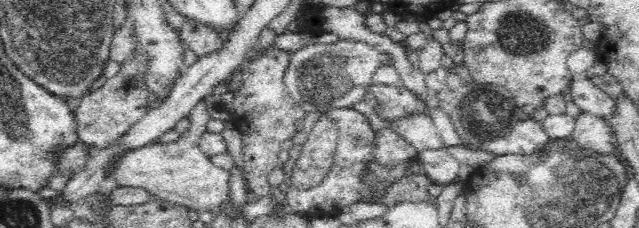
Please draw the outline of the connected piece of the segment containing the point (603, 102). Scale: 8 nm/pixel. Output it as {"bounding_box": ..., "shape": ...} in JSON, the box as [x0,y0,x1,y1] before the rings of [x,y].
{"bounding_box":[570,77,616,127],"shape":[[[573,77],[570,87],[570,94],[573,97],[572,102],[574,104],[576,103],[583,112],[589,112],[597,116],[597,118],[603,118],[612,127],[611,118],[616,108],[614,99],[595,86],[589,80],[589,77]]]}

